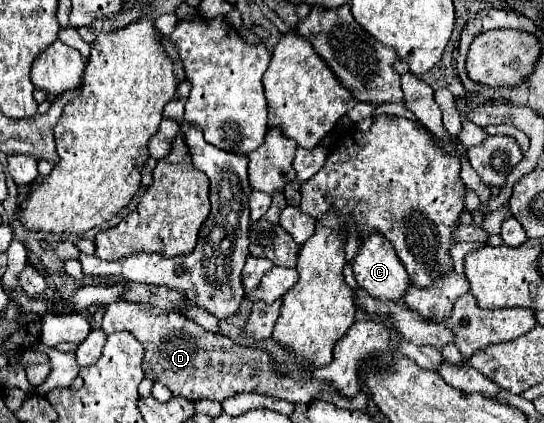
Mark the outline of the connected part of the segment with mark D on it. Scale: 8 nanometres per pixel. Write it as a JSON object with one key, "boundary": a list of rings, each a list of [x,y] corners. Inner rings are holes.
{"boundary":[[[129,300],[113,302],[107,306],[105,318],[103,318],[103,332],[113,334],[121,330],[131,332],[143,346],[145,378],[165,384],[175,398],[181,396],[191,402],[197,402],[203,398],[223,402],[225,398],[239,392],[255,392],[263,384],[259,380],[259,364],[265,364],[265,394],[283,398],[293,404],[297,402],[309,404],[319,392],[329,392],[325,390],[325,386],[317,386],[313,378],[301,376],[295,380],[295,378],[281,376],[275,370],[275,364],[271,362],[267,352],[239,346],[223,334],[207,332],[193,320],[173,310],[163,310],[151,304],[129,302]],[[273,388],[277,390],[277,394],[271,392]]]}

